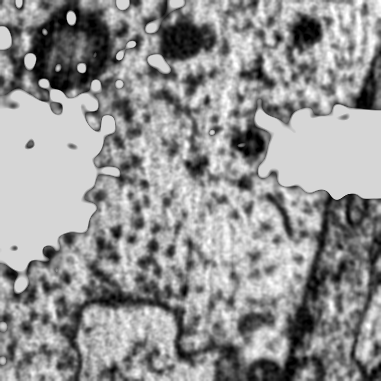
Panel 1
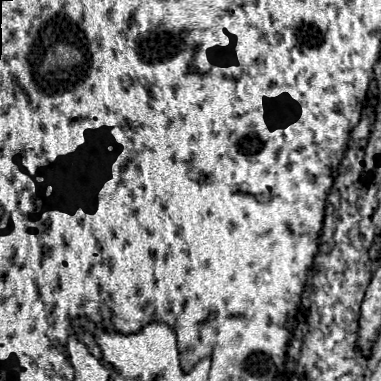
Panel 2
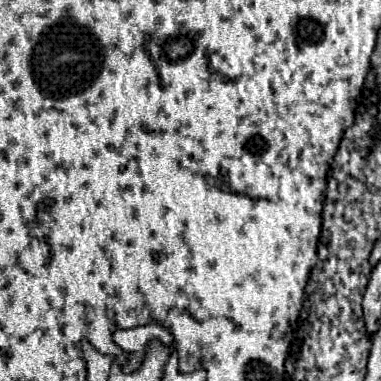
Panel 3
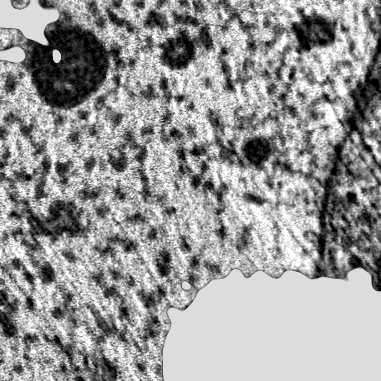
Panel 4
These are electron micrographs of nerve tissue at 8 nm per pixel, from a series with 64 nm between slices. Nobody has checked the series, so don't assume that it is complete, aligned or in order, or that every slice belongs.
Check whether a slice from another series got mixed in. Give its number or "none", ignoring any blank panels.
none

